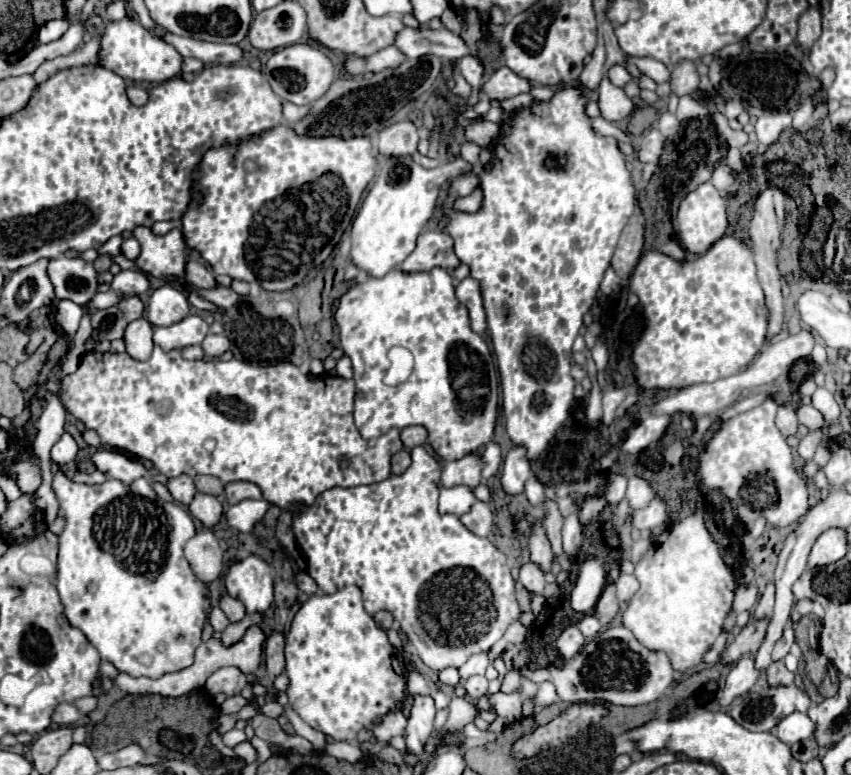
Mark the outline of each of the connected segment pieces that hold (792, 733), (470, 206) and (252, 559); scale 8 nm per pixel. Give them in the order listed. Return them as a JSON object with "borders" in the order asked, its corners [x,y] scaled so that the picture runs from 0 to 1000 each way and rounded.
{"borders":[[[[931,919],[912,937],[912,950],[921,960],[933,960],[933,957],[947,955],[947,952],[954,952],[954,945],[957,945],[954,929],[940,919]]],[[[557,248],[557,253],[548,253],[543,258],[536,258],[536,268],[548,271],[548,274],[557,274],[557,271],[562,271],[564,261],[566,261],[566,250]]],[[[301,715],[275,725],[266,741],[263,754],[268,766],[289,782],[291,792],[310,792],[322,777],[320,735]]]]}

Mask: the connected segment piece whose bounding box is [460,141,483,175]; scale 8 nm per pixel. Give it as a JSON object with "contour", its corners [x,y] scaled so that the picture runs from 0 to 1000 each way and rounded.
{"contour":[[[553,182],[545,185],[541,194],[542,204],[555,213],[556,222],[559,226],[565,225],[568,219],[568,214],[563,205],[564,194],[565,191]]]}

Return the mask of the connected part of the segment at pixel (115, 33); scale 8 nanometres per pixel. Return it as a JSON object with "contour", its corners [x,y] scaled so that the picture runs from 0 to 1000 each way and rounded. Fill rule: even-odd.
{"contour":[[[148,21],[148,23],[139,26],[139,28],[129,28],[118,41],[115,80],[118,80],[118,85],[122,85],[129,93],[143,98],[146,103],[195,106],[195,103],[204,101],[212,93],[214,72],[212,72],[212,67],[202,57],[195,57],[181,41],[172,39],[162,26]]]}

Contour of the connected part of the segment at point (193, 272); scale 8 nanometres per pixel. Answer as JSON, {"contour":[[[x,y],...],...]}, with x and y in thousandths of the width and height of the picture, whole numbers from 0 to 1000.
{"contour":[[[221,335],[221,341],[219,341],[219,359],[221,359],[221,364],[226,369],[230,369],[235,374],[249,374],[249,372],[256,369],[251,354],[242,343],[230,338],[230,335]]]}

